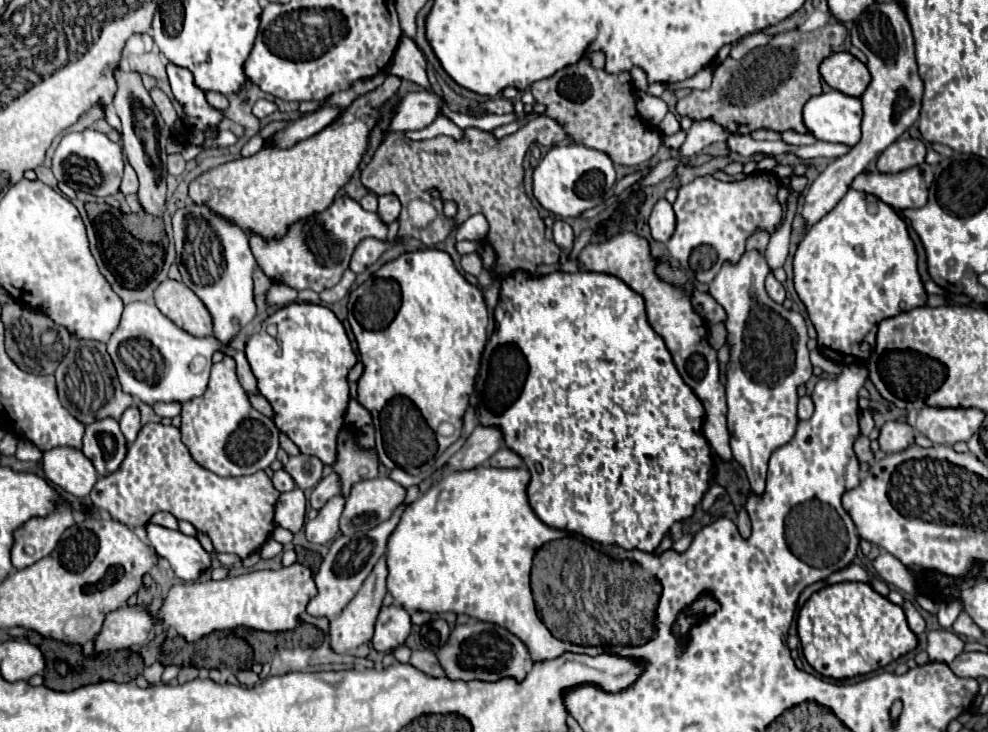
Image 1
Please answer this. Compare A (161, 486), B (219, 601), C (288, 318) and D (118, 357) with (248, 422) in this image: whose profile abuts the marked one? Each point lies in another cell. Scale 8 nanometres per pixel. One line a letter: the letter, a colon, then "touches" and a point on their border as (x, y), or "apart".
A: touches (207, 468)
B: apart
C: touches (275, 425)
D: touches (235, 371)

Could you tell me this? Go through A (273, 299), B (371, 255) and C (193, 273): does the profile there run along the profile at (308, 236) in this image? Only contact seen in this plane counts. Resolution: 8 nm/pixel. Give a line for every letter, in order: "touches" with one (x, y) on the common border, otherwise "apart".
A: touches (286, 285)
B: touches (359, 242)
C: touches (251, 250)

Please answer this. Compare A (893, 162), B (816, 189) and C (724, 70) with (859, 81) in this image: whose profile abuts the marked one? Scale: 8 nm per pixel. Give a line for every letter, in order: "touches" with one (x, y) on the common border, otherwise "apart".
A: apart
B: touches (869, 82)
C: touches (819, 70)

